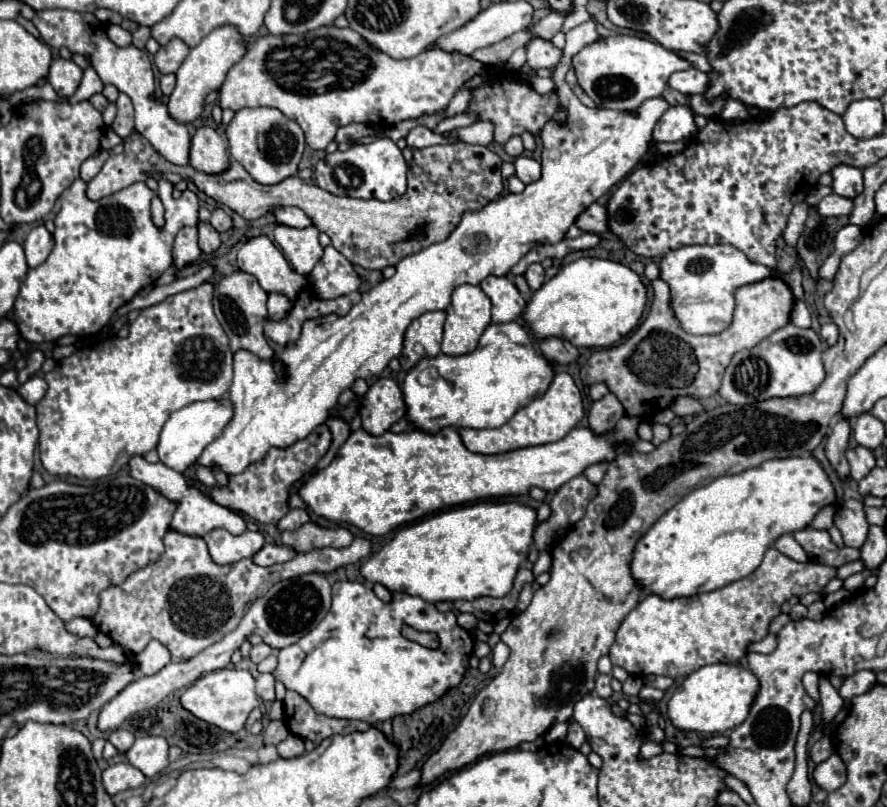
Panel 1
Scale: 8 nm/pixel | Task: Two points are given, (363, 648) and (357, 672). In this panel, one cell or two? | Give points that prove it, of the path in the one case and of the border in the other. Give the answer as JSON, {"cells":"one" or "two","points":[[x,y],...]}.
{"cells":"one","points":[[359,678]]}

